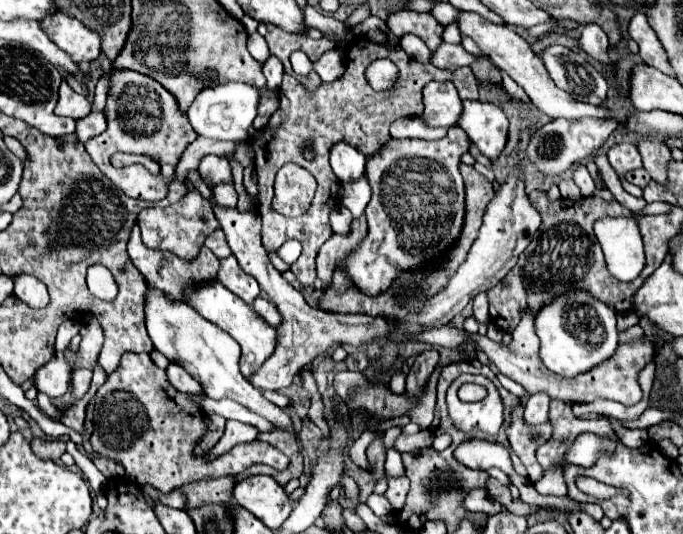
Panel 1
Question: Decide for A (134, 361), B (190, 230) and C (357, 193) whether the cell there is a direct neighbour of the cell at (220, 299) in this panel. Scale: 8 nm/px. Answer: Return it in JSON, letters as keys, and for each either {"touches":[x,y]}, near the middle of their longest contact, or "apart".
{"A":"apart","B":"apart","C":"apart"}

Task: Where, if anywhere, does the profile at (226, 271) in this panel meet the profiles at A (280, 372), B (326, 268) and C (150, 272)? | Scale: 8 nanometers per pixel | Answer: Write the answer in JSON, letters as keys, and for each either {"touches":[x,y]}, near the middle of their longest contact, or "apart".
{"A":{"touches":[246,272]},"B":"apart","C":{"touches":[218,268]}}

